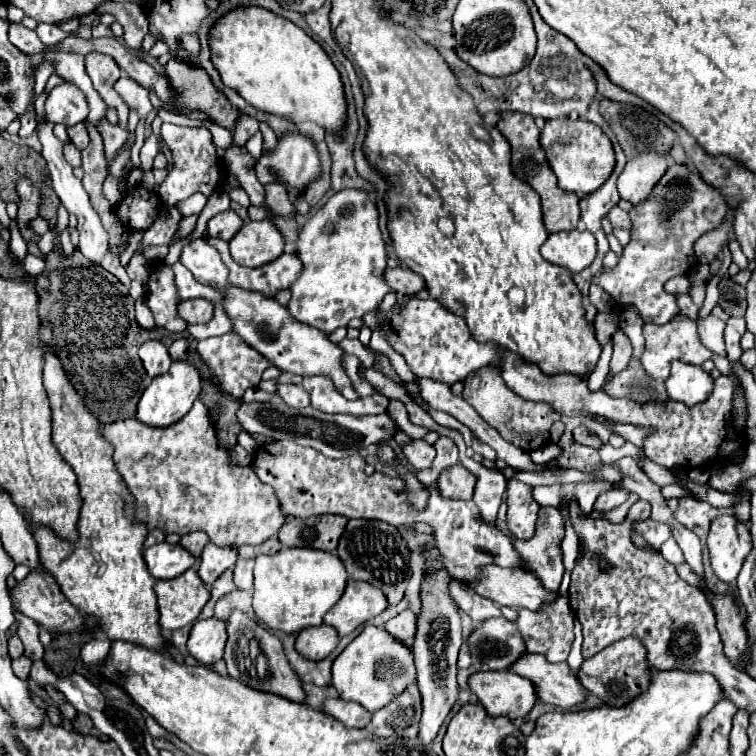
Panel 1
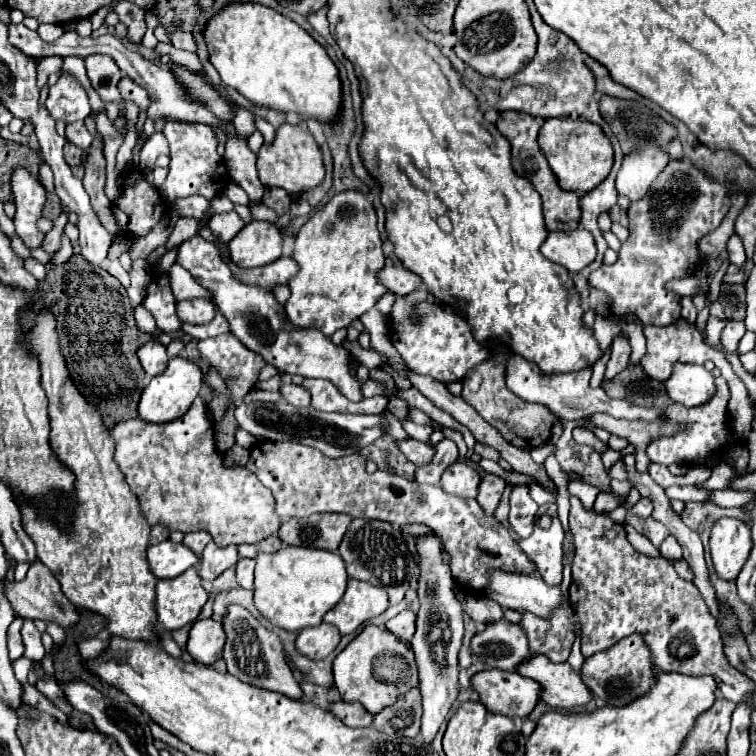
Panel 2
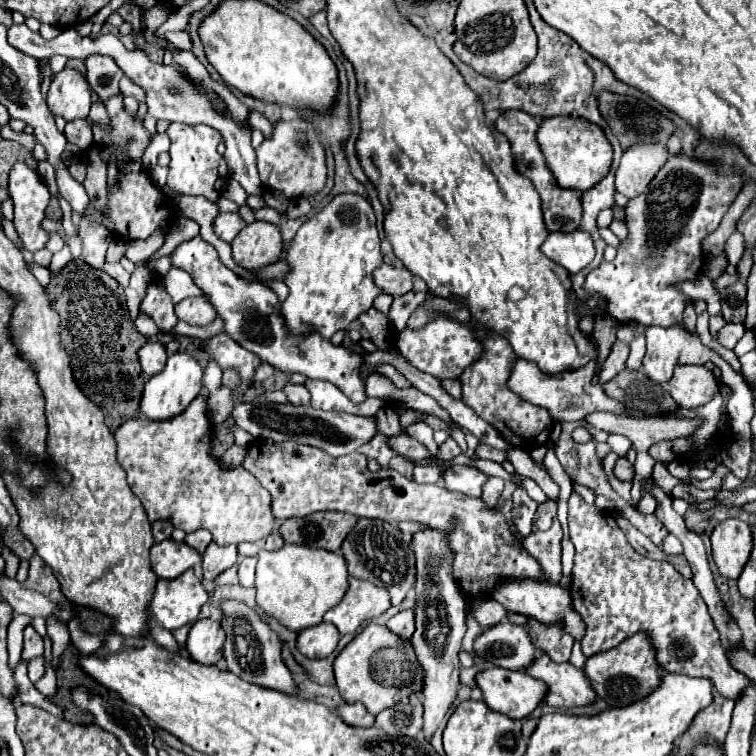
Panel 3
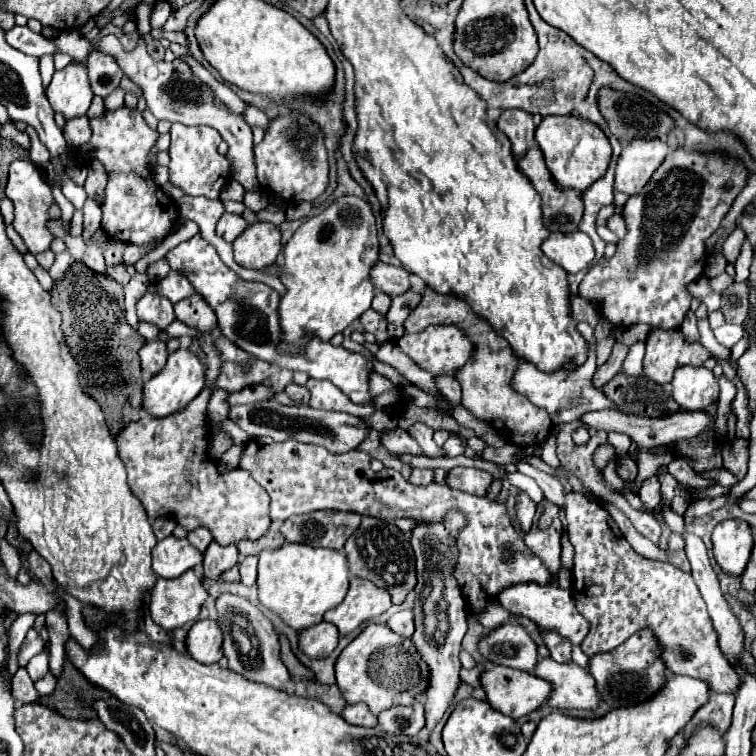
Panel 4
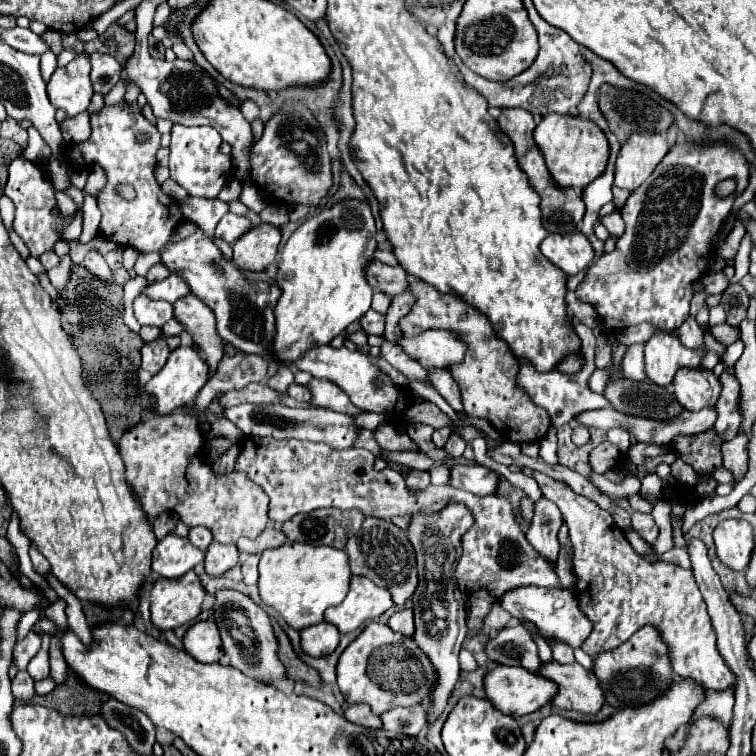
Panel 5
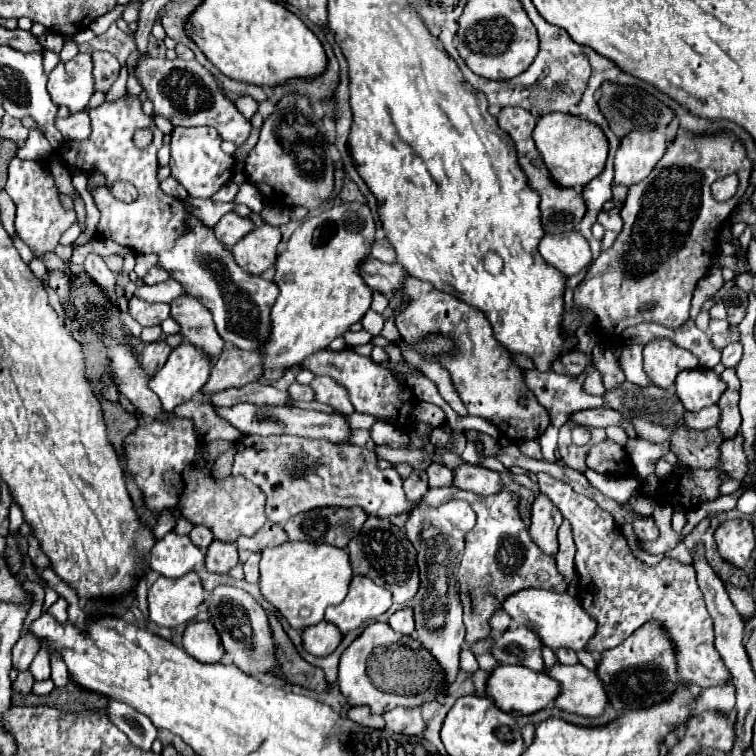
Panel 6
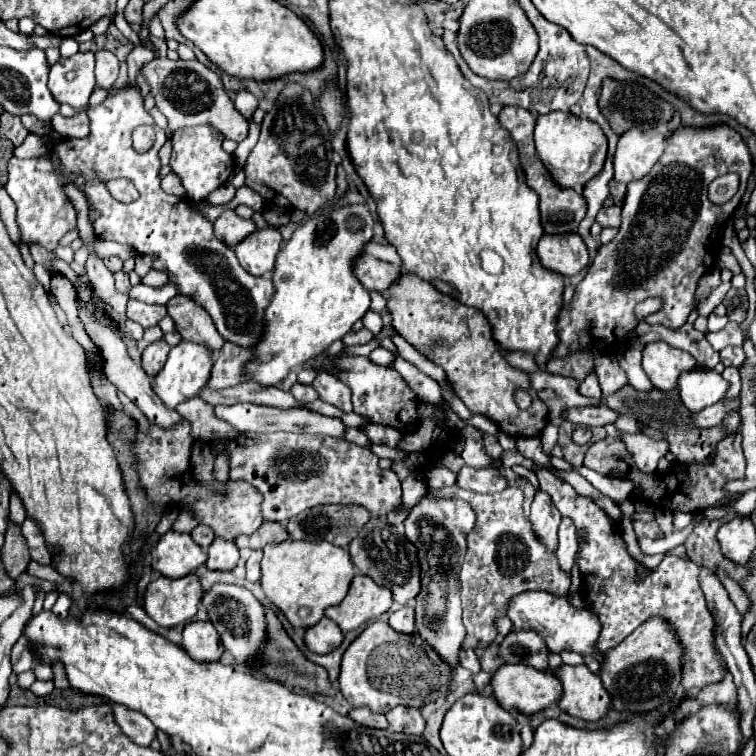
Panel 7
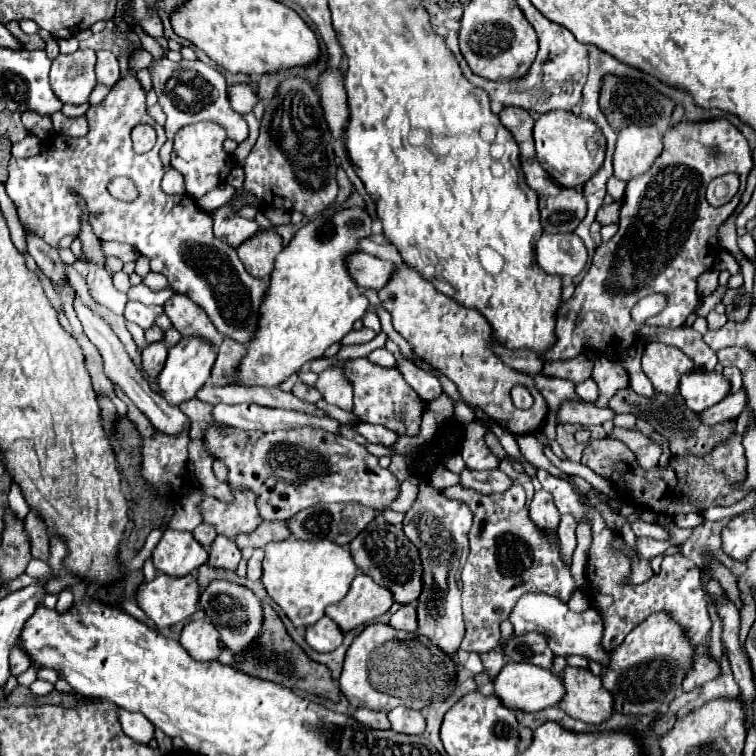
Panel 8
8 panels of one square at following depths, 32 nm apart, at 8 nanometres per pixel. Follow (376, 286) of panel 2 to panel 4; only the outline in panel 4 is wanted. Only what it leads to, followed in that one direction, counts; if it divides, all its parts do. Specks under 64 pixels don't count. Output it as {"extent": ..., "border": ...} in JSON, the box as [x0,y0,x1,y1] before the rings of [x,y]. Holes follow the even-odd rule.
{"extent":[278,196,378,354],"border":[[[356,196],[338,198],[334,204],[324,208],[318,216],[308,218],[288,240],[282,250],[282,270],[278,274],[280,282],[286,288],[286,294],[278,304],[280,318],[280,348],[286,354],[300,354],[308,340],[320,338],[324,342],[332,340],[334,334],[344,332],[354,320],[358,320],[372,304],[374,286],[370,282],[370,268],[378,262],[378,238],[376,238],[376,220],[372,208],[366,200]]]}

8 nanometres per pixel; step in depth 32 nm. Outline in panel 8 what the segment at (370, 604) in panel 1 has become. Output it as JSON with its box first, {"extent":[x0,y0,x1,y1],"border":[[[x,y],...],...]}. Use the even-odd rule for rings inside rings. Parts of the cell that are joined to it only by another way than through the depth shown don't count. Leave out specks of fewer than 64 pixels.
{"extent":[326,574,394,632],"border":[[[358,574],[348,594],[340,602],[328,606],[326,614],[342,628],[342,632],[348,632],[382,616],[392,604],[394,600],[388,588],[376,584],[366,574]]]}

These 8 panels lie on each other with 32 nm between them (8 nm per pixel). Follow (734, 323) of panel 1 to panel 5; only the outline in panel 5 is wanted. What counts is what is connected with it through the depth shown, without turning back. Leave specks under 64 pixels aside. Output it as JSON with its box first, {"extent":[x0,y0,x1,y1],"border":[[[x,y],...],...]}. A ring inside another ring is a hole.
{"extent":[710,324,740,346],"border":[[[720,324],[720,326],[710,326],[710,332],[712,332],[712,336],[716,336],[716,338],[720,338],[726,346],[728,344],[732,344],[732,342],[736,342],[738,338],[740,338],[740,330],[736,328],[736,326],[730,326],[730,324]]]}

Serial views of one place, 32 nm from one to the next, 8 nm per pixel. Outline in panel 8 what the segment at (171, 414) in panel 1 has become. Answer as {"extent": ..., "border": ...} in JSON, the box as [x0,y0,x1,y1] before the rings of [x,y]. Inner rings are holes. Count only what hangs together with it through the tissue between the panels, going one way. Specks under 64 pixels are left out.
{"extent":[158,338,216,404],"border":[[[182,338],[176,346],[170,348],[168,352],[168,360],[164,370],[158,376],[158,384],[162,390],[162,396],[170,402],[170,404],[180,404],[184,400],[192,400],[196,396],[196,392],[204,386],[204,382],[210,376],[210,370],[214,366],[216,360],[216,350],[212,344],[208,344],[208,340],[204,338]]]}

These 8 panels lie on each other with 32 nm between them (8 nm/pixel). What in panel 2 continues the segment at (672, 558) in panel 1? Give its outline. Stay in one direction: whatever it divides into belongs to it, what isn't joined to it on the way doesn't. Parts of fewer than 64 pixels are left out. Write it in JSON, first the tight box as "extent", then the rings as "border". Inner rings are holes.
{"extent":[660,536,682,560],"border":[[[668,536],[662,546],[660,546],[660,552],[664,558],[674,558],[674,560],[680,560],[682,558],[682,548],[680,544],[674,540],[674,536]]]}

